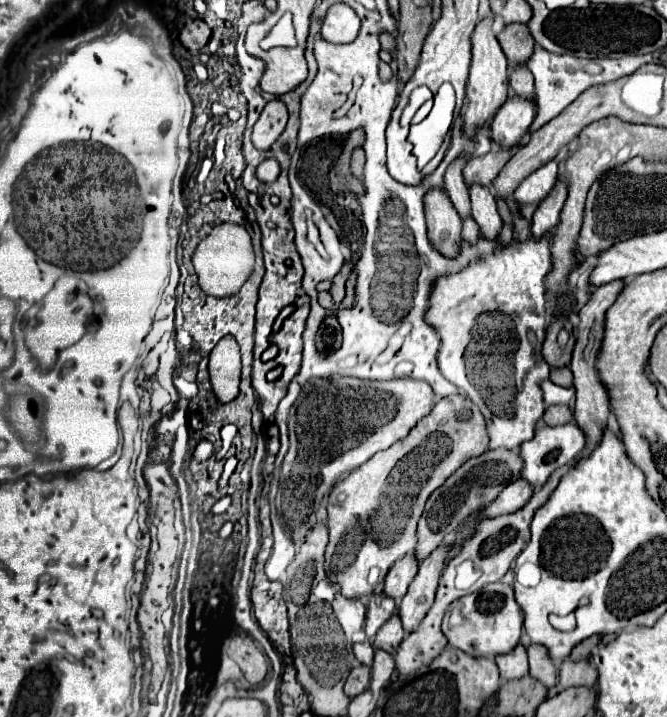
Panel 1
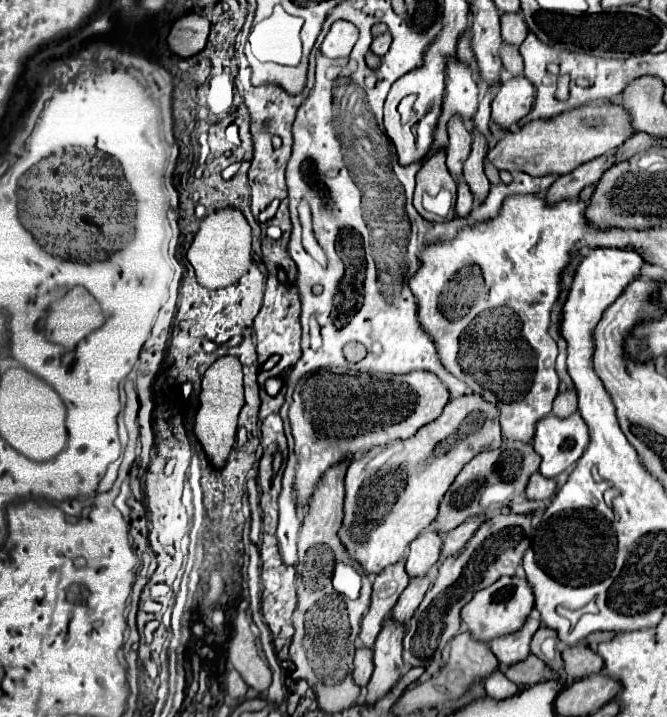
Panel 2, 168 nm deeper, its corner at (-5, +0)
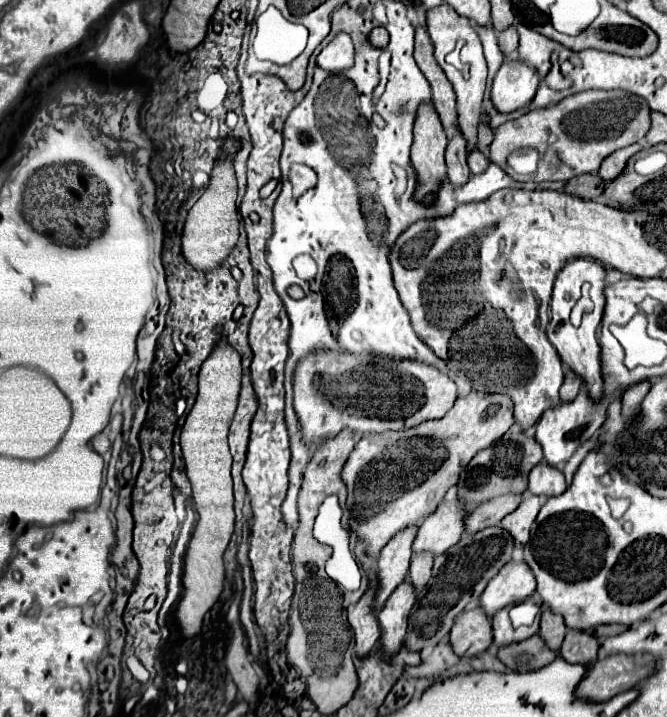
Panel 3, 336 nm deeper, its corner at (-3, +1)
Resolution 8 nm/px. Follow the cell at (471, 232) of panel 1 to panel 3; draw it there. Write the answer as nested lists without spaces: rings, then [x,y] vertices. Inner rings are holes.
[[[456,129],[456,133],[452,133],[452,137],[448,141],[446,167],[448,167],[448,181],[454,187],[462,187],[468,181],[470,169],[466,165],[466,141],[464,141],[460,129]]]

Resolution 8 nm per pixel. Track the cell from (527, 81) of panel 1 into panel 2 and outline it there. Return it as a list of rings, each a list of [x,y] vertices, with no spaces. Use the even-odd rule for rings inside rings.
[[[502,44],[500,48],[500,58],[504,68],[512,74],[512,76],[522,76],[522,56],[518,52],[516,46],[512,44]]]

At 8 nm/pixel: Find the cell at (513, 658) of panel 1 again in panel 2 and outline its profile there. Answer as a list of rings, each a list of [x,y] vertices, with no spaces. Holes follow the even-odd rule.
[[[534,612],[532,616],[528,616],[526,624],[520,630],[490,640],[490,648],[498,658],[498,662],[502,662],[504,666],[510,666],[516,660],[526,658],[526,654],[530,654],[530,640],[538,630],[538,622],[540,622],[538,614]]]

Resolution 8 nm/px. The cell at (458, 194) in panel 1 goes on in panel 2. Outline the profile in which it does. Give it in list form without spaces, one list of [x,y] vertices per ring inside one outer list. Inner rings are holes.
[[[452,116],[448,120],[446,154],[448,154],[446,164],[450,168],[450,174],[456,180],[460,180],[462,178],[462,164],[464,164],[466,156],[470,154],[470,132],[468,132],[468,128],[460,116]]]

